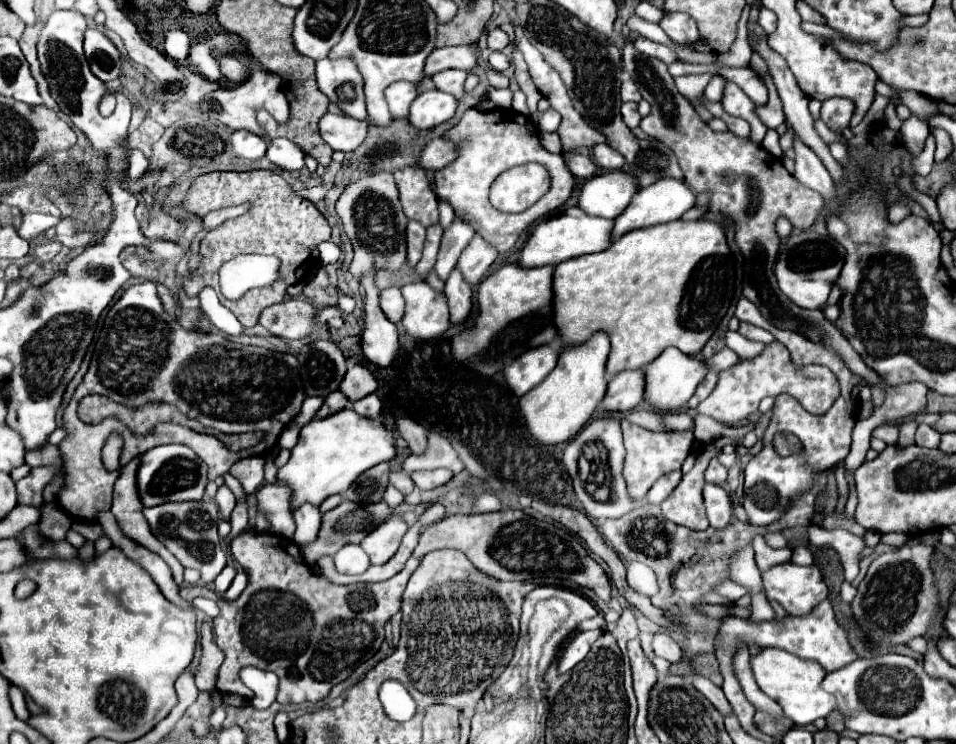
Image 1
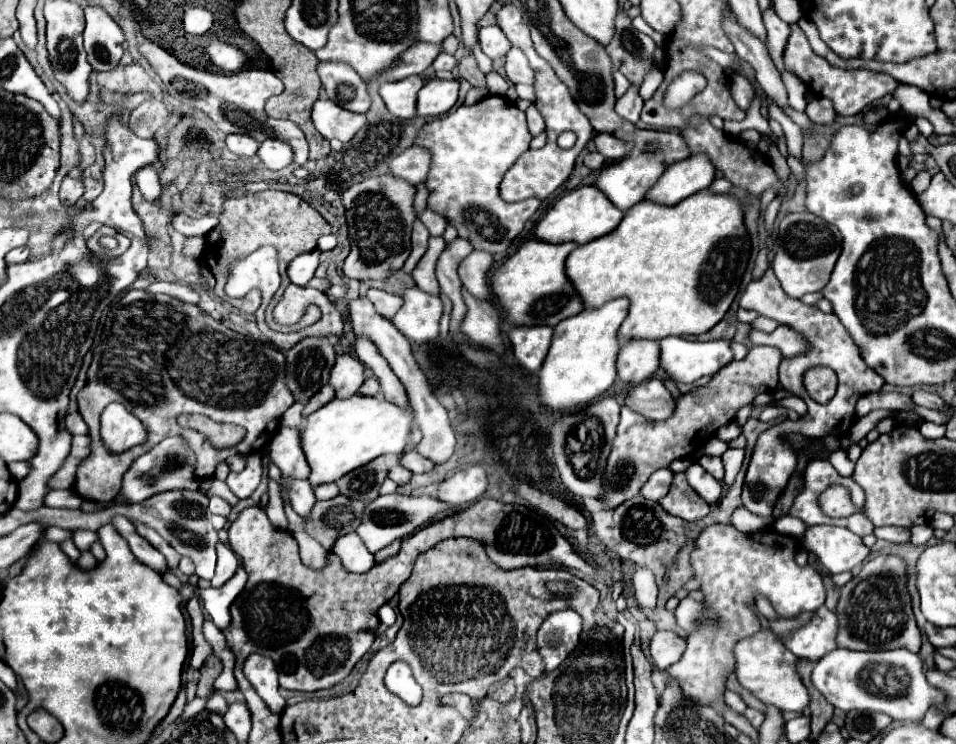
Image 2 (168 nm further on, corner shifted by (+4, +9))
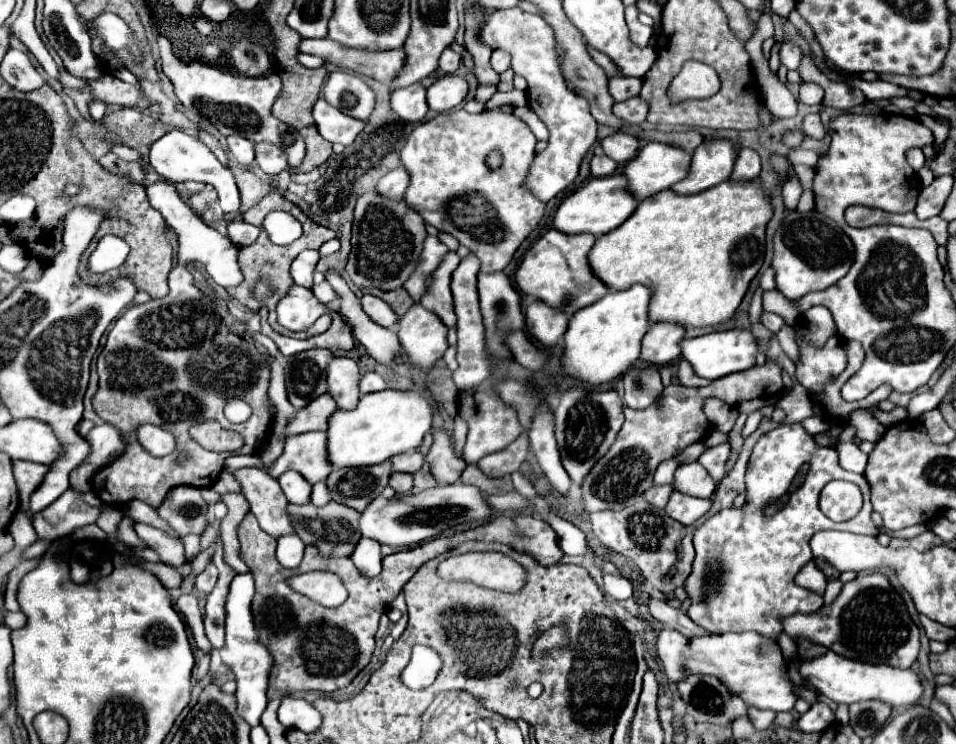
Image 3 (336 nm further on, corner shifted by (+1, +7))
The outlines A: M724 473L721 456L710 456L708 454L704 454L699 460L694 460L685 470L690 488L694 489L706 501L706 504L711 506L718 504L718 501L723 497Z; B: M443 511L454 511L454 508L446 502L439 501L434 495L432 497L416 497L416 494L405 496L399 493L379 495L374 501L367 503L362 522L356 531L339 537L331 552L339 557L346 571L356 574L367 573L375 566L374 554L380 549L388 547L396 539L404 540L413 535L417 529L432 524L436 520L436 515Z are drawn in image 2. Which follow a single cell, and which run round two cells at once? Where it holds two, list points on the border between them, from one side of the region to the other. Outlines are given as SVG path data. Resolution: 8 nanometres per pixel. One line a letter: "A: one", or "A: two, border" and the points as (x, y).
A: two, border (696, 462), (709, 472), (721, 483)
B: two, border (355, 531), (363, 543), (373, 554)

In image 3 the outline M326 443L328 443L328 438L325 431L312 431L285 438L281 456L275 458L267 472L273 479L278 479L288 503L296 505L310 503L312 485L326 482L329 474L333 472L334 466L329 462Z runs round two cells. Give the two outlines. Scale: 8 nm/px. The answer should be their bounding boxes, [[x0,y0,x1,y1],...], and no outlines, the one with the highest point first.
[[267,431,334,484],[278,471,312,505]]

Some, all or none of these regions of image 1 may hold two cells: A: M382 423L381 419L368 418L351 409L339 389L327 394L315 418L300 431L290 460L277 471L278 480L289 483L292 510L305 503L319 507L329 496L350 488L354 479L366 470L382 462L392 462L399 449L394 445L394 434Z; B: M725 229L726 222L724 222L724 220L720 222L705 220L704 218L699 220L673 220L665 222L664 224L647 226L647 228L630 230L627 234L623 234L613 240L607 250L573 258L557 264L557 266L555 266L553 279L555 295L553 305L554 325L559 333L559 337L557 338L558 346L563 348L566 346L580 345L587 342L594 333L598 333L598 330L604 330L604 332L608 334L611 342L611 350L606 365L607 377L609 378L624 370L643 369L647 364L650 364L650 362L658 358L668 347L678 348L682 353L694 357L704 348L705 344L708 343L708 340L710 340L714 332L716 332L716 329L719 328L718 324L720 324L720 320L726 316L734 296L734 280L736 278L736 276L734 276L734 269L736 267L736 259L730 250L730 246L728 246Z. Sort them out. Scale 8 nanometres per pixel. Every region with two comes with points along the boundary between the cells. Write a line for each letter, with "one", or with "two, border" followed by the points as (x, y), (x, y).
A: two, border (349, 404), (324, 417), (315, 417)
B: one

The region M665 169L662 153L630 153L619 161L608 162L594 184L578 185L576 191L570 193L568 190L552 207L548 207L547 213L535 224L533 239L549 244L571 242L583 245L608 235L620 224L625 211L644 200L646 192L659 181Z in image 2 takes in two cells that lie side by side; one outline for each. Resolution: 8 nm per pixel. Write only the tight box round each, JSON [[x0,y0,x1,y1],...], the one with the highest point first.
[[593,153,666,212],[533,186,624,245]]

